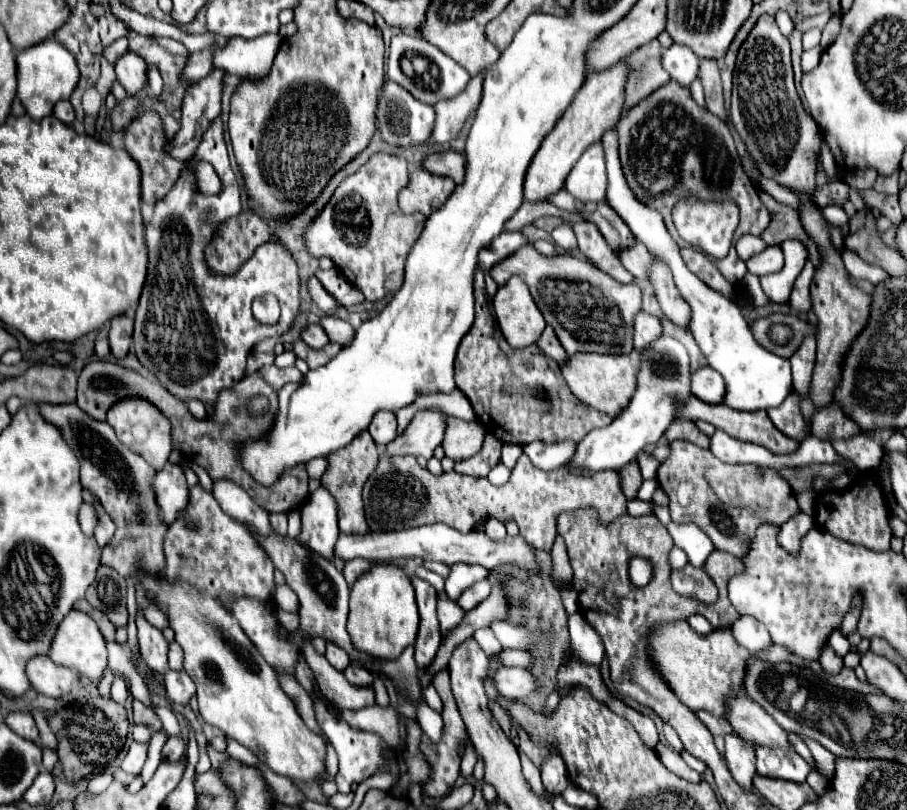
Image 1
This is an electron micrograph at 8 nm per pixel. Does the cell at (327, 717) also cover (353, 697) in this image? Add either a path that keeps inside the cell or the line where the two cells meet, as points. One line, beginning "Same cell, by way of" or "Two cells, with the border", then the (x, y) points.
Two cells, with the border (301, 655), (305, 657), (306, 662), (311, 666), (310, 670), (312, 670), (316, 677), (320, 692), (341, 711)

